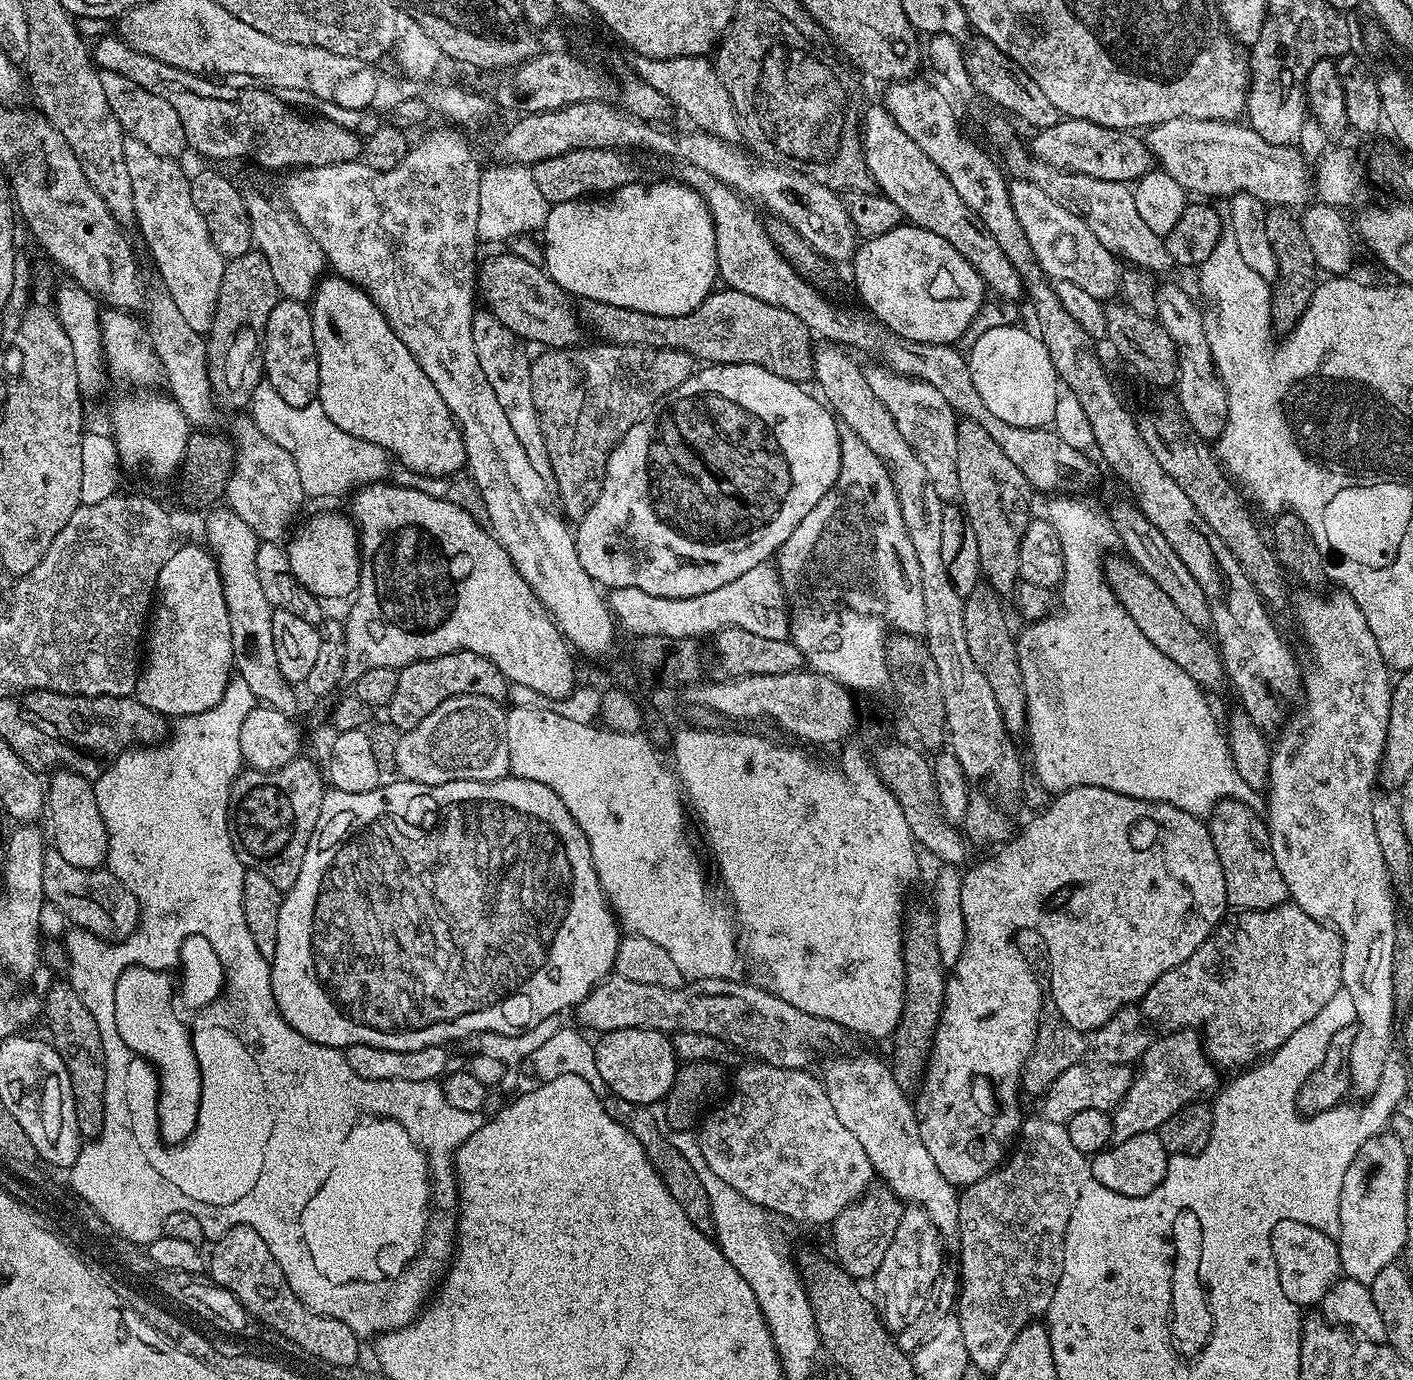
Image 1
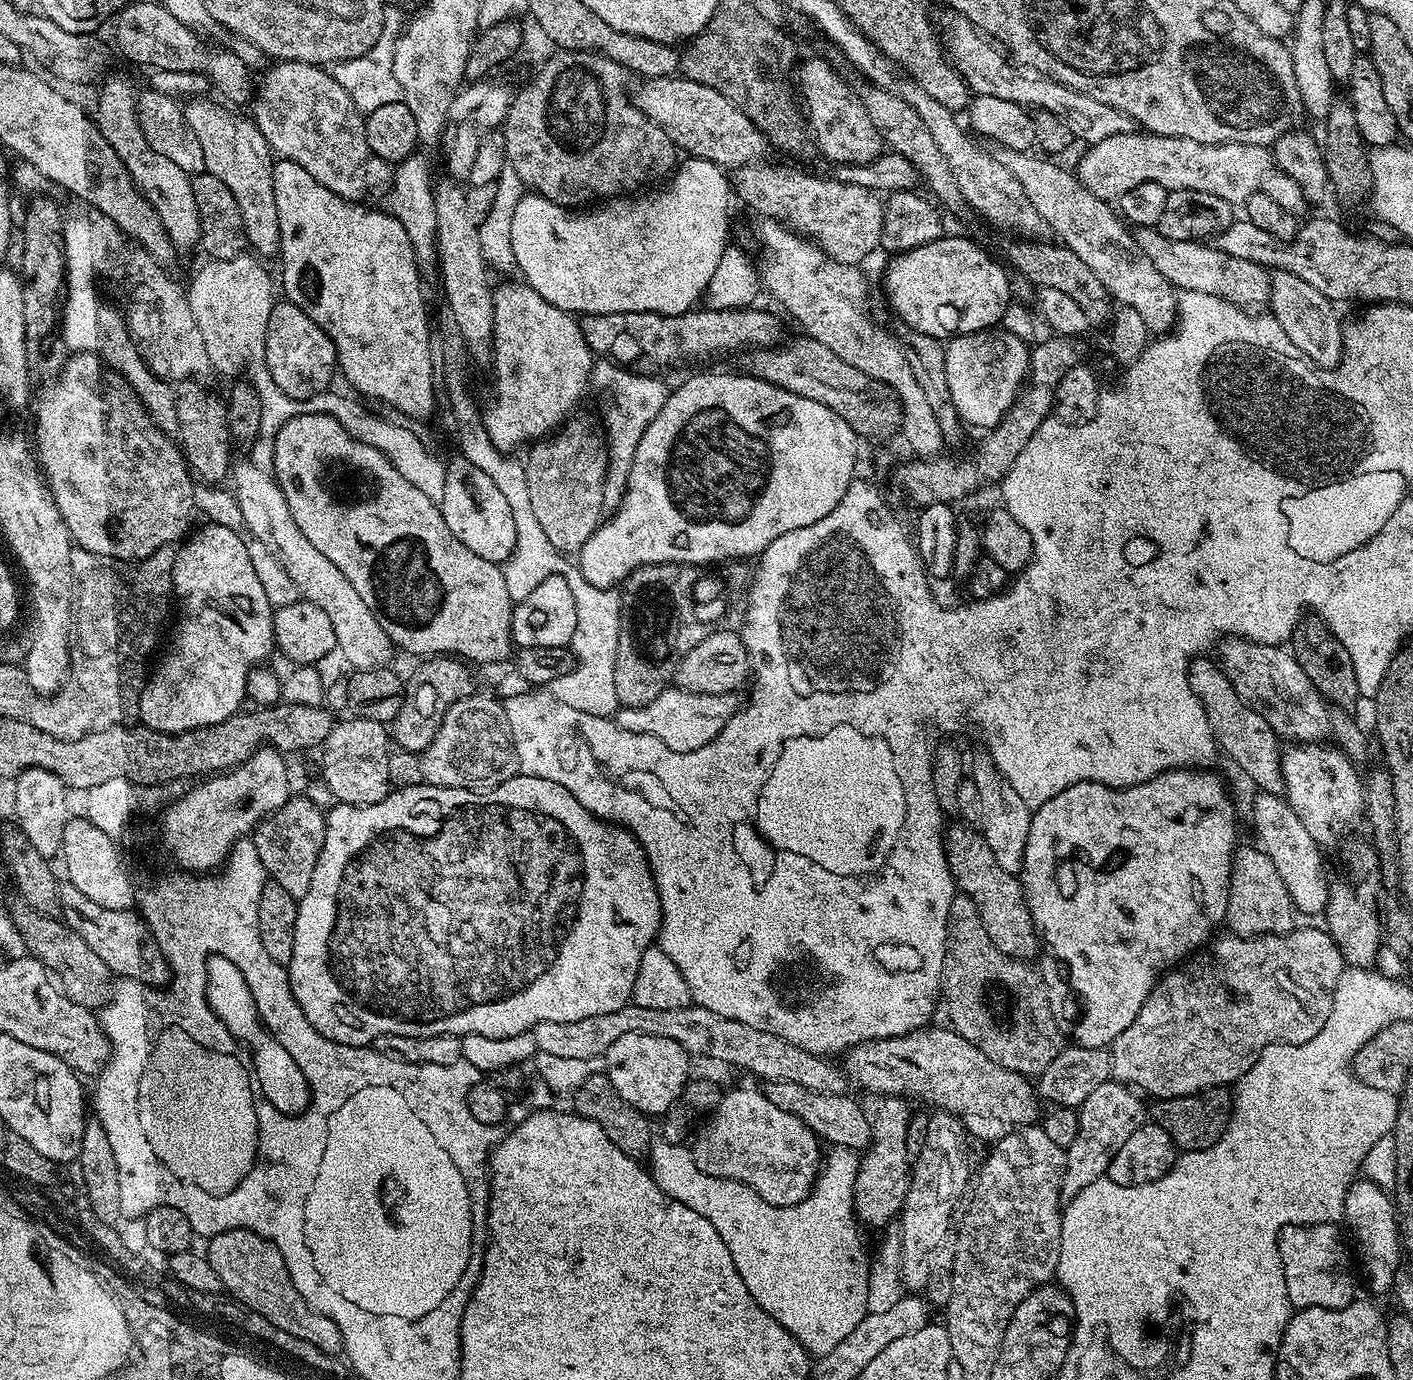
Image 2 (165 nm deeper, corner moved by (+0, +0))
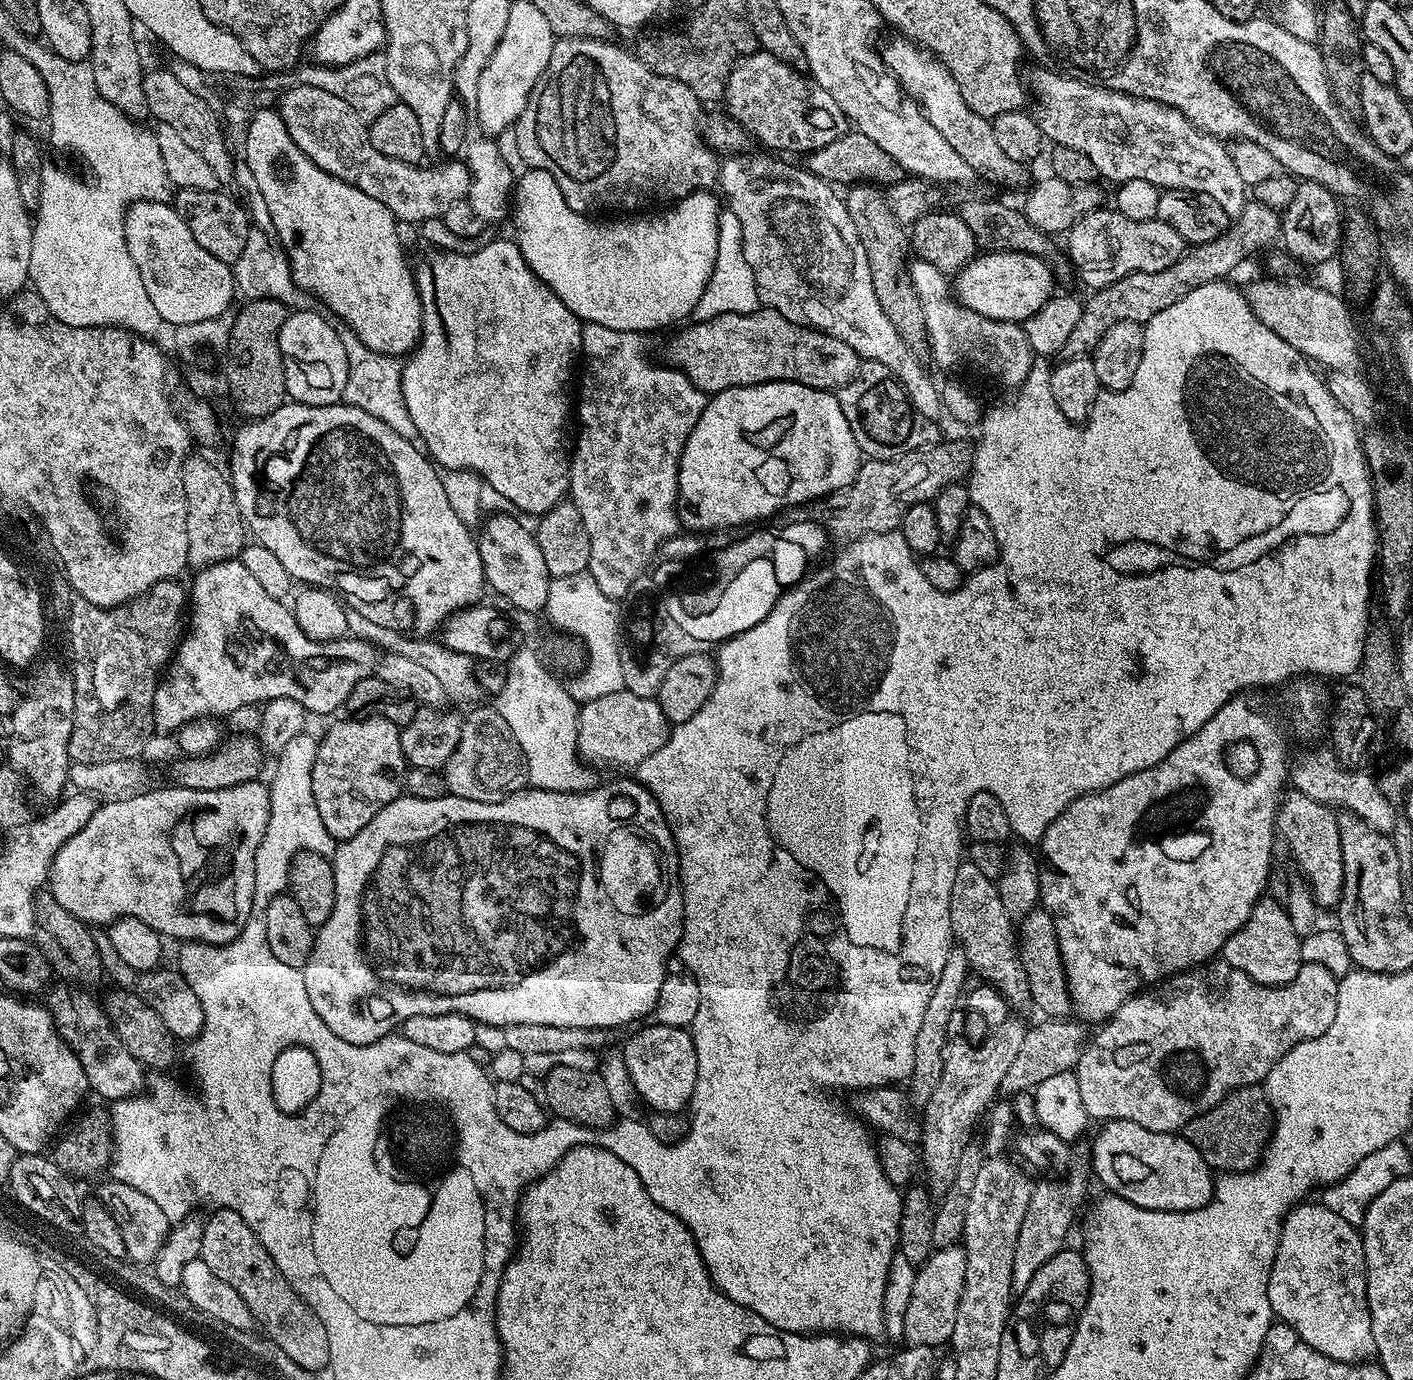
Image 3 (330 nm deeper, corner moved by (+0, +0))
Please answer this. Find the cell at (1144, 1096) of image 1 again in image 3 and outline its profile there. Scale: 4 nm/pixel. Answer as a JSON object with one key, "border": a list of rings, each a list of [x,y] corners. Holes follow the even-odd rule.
{"border":[[[1080,1176],[1070,1177],[1065,1184],[1060,1178],[1045,1180],[1048,1180],[1045,1184],[1037,1183],[1033,1187],[1030,1206],[1026,1206],[1026,1214],[1022,1218],[1022,1230],[1018,1230],[1012,1275],[1012,1290],[1016,1294],[1030,1286],[1030,1278],[1034,1278],[1034,1274],[1038,1274],[1038,1270],[1042,1270],[1042,1266],[1054,1258],[1054,1254],[1064,1251],[1069,1243],[1068,1231],[1072,1228],[1072,1219],[1076,1216],[1076,1203],[1084,1196],[1084,1180]]]}

